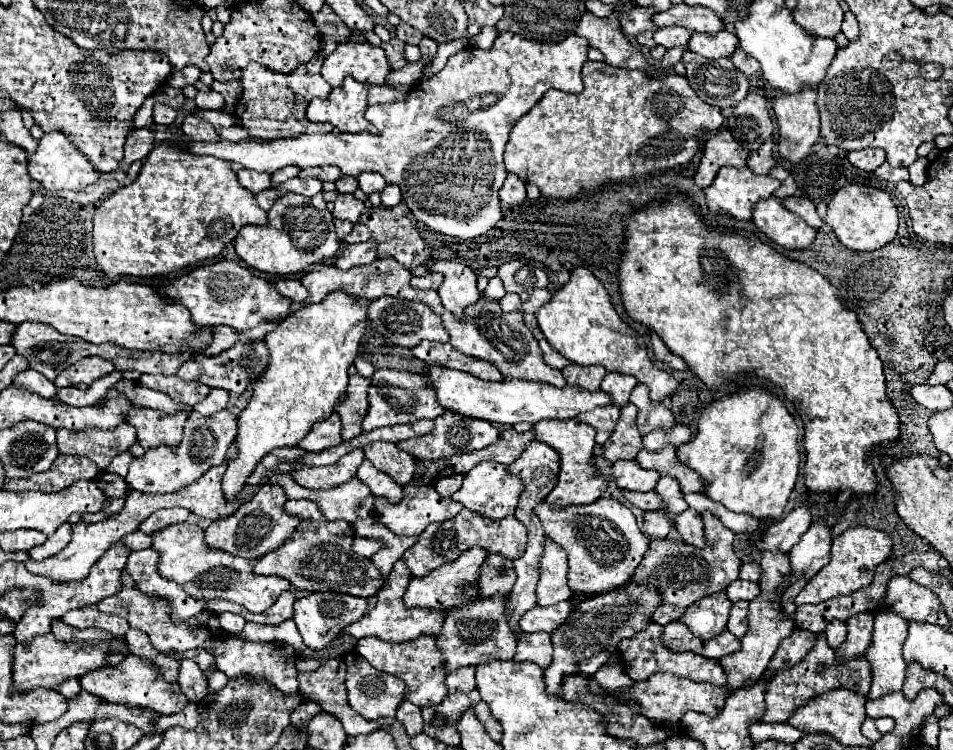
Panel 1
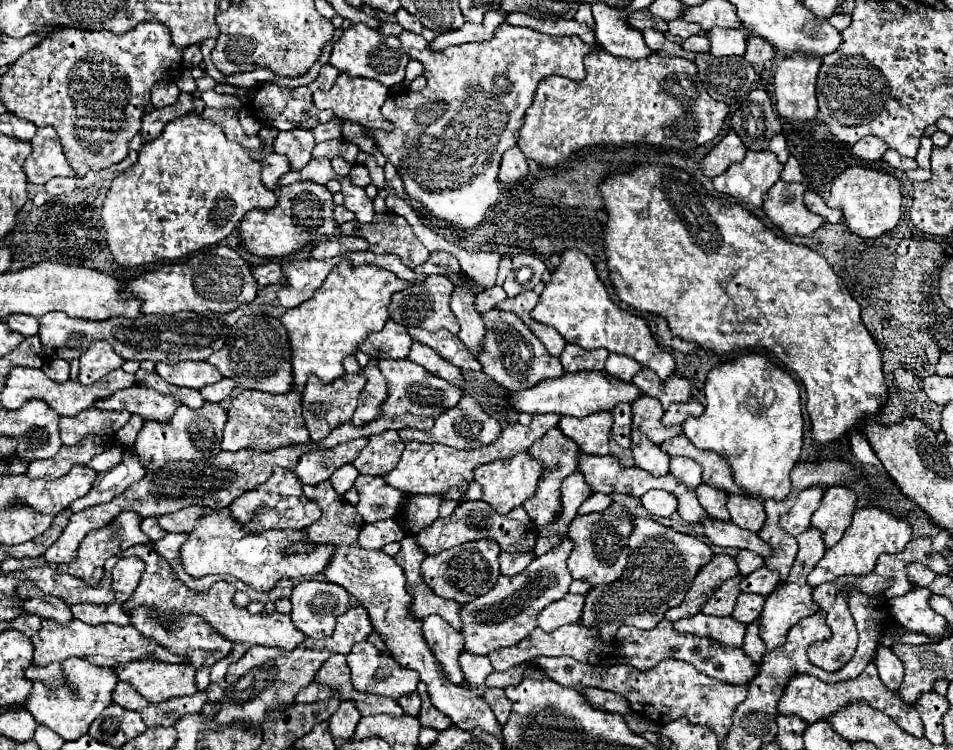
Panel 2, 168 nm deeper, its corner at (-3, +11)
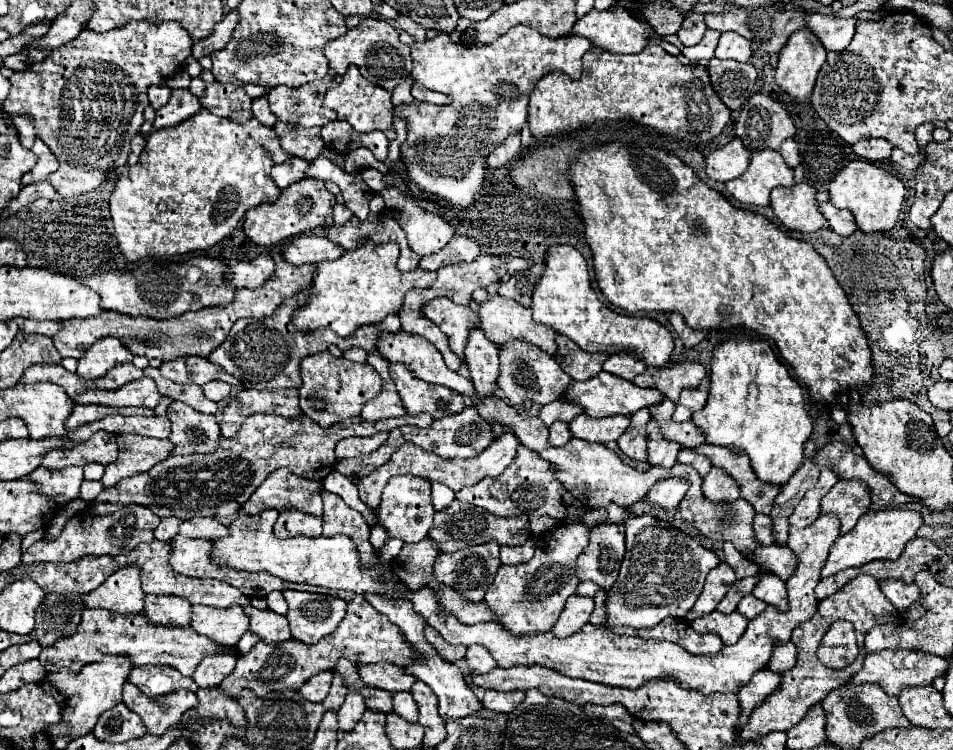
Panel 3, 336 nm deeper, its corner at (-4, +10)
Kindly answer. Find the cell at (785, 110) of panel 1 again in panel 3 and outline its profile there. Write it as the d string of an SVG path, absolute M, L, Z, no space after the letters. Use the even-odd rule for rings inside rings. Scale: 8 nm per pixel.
M807 28L795 30L783 50L775 70L777 84L793 98L809 98L819 68L825 62L825 48Z

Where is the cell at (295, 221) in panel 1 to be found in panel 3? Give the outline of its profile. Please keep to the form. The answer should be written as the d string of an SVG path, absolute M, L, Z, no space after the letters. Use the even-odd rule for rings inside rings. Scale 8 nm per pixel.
M305 178L293 186L281 190L281 196L275 202L261 204L245 214L245 234L259 246L279 246L293 236L299 236L317 226L325 226L327 218L331 218L331 210L335 206L335 196L325 188L323 180Z

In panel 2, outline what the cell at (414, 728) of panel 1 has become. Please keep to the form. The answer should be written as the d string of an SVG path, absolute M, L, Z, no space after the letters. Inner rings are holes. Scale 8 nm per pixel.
M414 691L414 693L408 693L406 697L400 697L398 703L400 703L400 707L402 707L408 715L418 717L418 713L420 713L420 695L418 695L416 691Z

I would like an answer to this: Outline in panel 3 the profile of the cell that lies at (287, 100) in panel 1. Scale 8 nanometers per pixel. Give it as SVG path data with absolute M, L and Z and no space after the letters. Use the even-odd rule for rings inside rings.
M333 70L321 80L305 84L301 88L277 86L269 90L271 112L283 122L297 122L305 128L325 126L337 118L333 110L323 108L323 98L329 88L335 88L341 82L341 76Z

